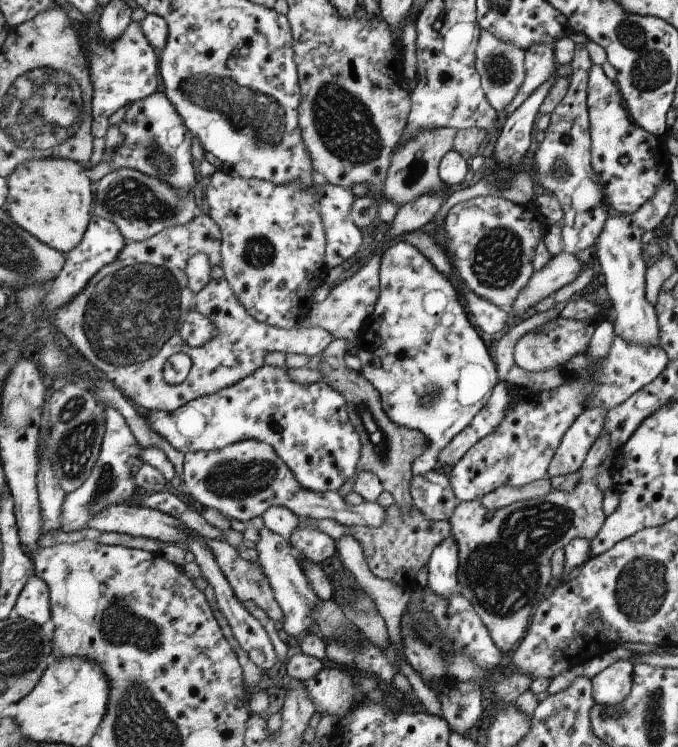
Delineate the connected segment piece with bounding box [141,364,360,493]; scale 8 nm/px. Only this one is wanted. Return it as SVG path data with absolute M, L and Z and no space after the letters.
M264 364L261 368L259 368L259 370L255 370L255 372L253 372L253 374L249 374L247 378L241 378L239 382L231 384L231 386L229 386L229 388L225 388L225 390L219 390L219 392L215 392L215 394L210 394L209 396L195 398L195 400L187 402L187 404L180 406L177 410L173 410L173 412L163 412L161 410L151 410L149 412L147 409L141 418L143 418L145 424L151 429L151 431L155 432L158 436L161 436L161 438L164 438L164 440L169 442L175 450L179 450L179 452L184 453L219 450L219 448L223 448L223 446L227 446L241 440L249 440L249 438L251 438L251 440L265 442L265 444L269 444L269 446L273 448L273 452L275 452L275 454L281 458L283 464L289 468L289 472L293 474L293 478L297 480L297 484L299 484L301 488L311 490L311 492L326 493L329 491L337 493L339 488L343 486L344 482L349 480L349 478L355 474L355 468L357 467L358 458L360 456L359 436L357 436L354 426L349 422L349 410L346 408L345 400L343 400L341 394L335 393L333 388L329 388L329 385L325 384L321 380L309 383L307 386L303 386L303 384L295 384L295 382L291 382L291 380L284 375L284 372L285 371L283 369Z

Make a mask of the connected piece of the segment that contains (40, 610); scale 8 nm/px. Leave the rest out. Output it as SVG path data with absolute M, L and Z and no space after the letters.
M36 573L31 574L23 584L14 602L12 615L31 621L37 626L50 619L47 585L41 578L37 578Z

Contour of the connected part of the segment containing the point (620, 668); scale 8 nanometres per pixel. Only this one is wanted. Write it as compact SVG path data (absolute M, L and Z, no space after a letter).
M618 660L595 674L590 679L594 702L602 707L613 707L623 702L630 692L633 664L628 660Z

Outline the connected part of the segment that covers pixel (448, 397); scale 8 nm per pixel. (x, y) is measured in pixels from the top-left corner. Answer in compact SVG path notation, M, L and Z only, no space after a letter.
M398 238L394 242L390 242L389 248L382 251L381 258L379 258L379 292L377 300L371 310L371 314L363 322L363 325L358 330L357 341L356 341L356 356L359 358L361 370L360 375L377 390L380 396L380 403L383 412L387 415L387 418L400 426L401 428L407 428L407 430L417 430L419 434L423 434L426 438L425 450L419 454L418 457L413 458L412 465L410 466L412 476L417 474L425 474L433 471L437 468L438 454L439 451L458 433L461 432L469 422L471 418L475 416L487 404L493 387L497 384L497 372L495 371L495 364L492 362L491 357L487 353L483 341L477 335L475 327L471 325L467 319L467 313L463 304L459 302L457 298L457 292L451 282L443 276L440 272L437 272L431 263L417 250L413 248L412 244L403 242L401 238Z

